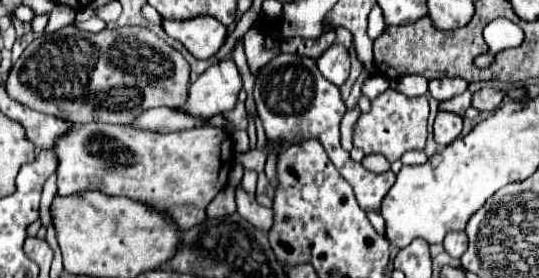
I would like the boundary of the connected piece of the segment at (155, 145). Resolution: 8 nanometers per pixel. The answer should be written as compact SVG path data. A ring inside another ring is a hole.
M88 122L72 126L58 142L58 192L56 196L74 196L86 190L100 190L108 196L126 196L146 202L158 210L164 210L182 230L194 228L206 220L206 206L226 186L228 172L232 168L232 138L224 128L200 126L192 130L178 130L170 134L158 134L150 130L134 130L130 126Z

